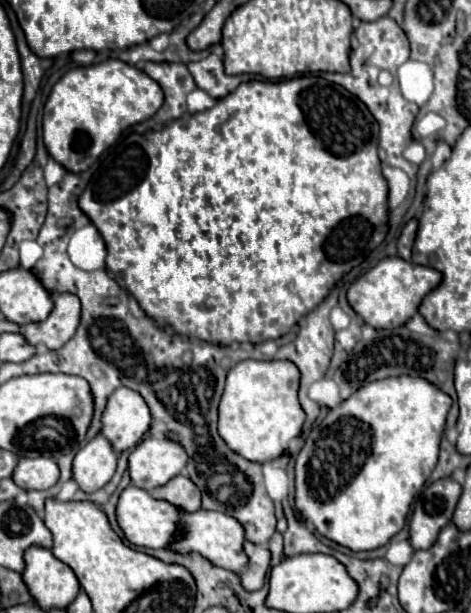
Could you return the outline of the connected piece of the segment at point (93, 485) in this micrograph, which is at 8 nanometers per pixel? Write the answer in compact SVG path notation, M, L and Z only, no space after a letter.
M105 435L91 439L73 459L73 479L85 493L105 487L117 469L119 453L109 445Z

